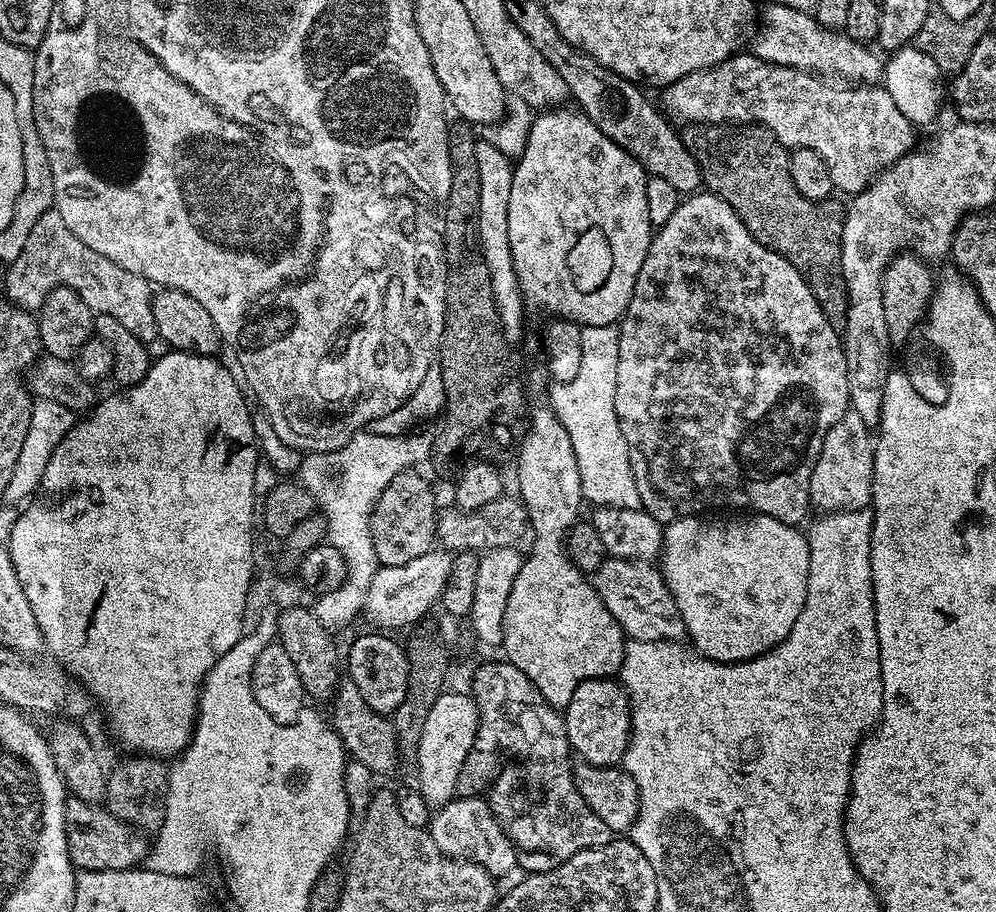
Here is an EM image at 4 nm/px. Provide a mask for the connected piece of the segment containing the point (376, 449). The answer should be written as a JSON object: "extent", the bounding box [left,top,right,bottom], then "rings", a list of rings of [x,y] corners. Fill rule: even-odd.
{"extent":[298,430,434,634],"rings":[[[361,430],[349,436],[338,451],[331,453],[314,452],[303,457],[298,473],[299,483],[312,495],[316,507],[327,523],[327,543],[342,554],[348,567],[348,577],[340,588],[333,592],[323,593],[314,604],[318,622],[326,626],[328,631],[336,634],[357,615],[361,615],[364,603],[370,590],[370,582],[374,582],[377,570],[374,542],[370,534],[370,518],[382,490],[390,486],[390,482],[398,474],[415,469],[434,452],[433,437],[407,434],[387,437],[383,434],[372,434]]]}

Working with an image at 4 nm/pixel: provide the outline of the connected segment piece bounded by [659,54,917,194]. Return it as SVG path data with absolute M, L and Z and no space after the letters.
M733 54L713 68L691 72L668 85L659 93L663 111L673 121L689 124L761 124L770 129L778 142L782 142L789 150L809 148L816 154L822 154L822 162L826 162L826 170L830 170L832 187L837 193L861 192L885 168L913 151L917 143L917 129L906 118L906 114L894 106L894 98L890 98L883 86L841 86L831 79L797 68L771 64L751 54L740 55Z

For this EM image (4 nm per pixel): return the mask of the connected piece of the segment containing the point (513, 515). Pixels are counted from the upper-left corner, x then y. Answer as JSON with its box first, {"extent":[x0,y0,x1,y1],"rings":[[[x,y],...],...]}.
{"extent":[436,496,530,554],"rings":[[[499,496],[494,502],[486,502],[486,506],[473,512],[441,511],[436,517],[436,539],[439,547],[452,554],[483,554],[493,548],[516,548],[524,531],[529,531],[530,521],[524,501],[512,496]]]}

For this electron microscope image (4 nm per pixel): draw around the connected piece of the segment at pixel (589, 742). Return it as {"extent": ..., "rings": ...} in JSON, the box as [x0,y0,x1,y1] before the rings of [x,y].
{"extent":[562,678,632,768],"rings":[[[612,678],[582,682],[582,686],[578,686],[578,690],[574,690],[574,698],[570,698],[570,702],[567,708],[563,709],[562,715],[568,741],[573,753],[579,759],[590,762],[599,768],[611,768],[623,761],[632,733],[632,707],[628,704],[628,694],[624,691],[623,684]]]}

